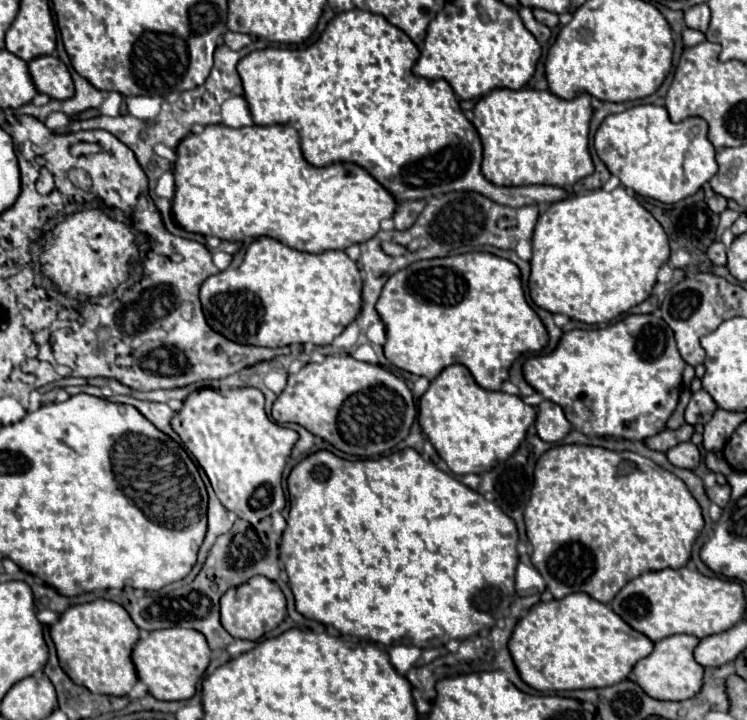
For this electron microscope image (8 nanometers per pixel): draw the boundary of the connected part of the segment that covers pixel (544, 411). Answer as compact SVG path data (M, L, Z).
M544 400L538 406L536 430L544 442L558 442L570 432L570 422L566 420L566 416L558 404Z

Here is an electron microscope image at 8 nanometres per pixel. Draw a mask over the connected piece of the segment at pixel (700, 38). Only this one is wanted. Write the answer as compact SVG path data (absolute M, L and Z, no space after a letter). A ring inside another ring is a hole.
M684 28L682 30L682 42L684 42L684 46L696 46L696 44L704 42L704 34L696 32L692 28Z

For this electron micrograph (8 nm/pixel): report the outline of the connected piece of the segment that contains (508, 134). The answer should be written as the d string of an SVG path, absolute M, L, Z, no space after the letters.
M494 90L474 106L472 124L484 146L482 174L496 186L550 184L572 186L594 172L588 154L590 96L580 94L574 100L562 100L544 90Z

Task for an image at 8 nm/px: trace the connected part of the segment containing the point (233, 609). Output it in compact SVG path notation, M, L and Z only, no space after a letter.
M254 576L252 580L230 588L222 598L220 598L220 620L224 630L242 640L258 640L260 636L268 634L274 630L286 616L286 598L282 590L278 588L276 582L264 578L264 576Z

